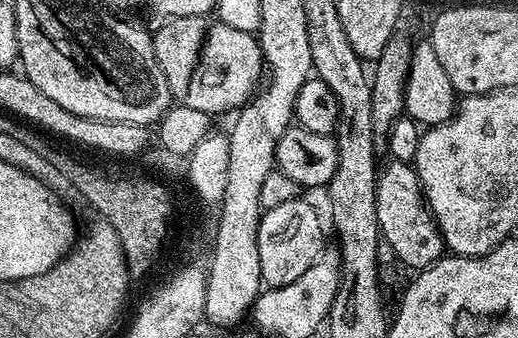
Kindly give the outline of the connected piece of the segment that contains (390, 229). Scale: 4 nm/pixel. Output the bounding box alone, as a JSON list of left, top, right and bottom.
[375,159,445,273]

